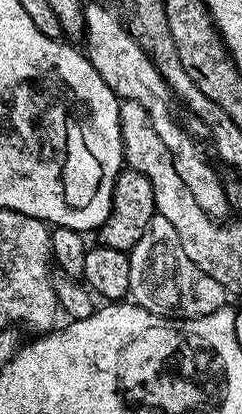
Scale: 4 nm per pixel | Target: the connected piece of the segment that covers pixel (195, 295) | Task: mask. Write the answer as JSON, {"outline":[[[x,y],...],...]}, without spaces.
{"outline":[[[157,214],[150,218],[146,234],[138,238],[138,246],[132,248],[128,257],[130,258],[130,300],[140,308],[150,310],[159,316],[189,320],[214,314],[214,310],[225,307],[224,287],[214,282],[210,274],[198,270],[194,262],[190,262],[186,250],[182,250],[178,230],[174,230],[174,226],[170,226],[170,222],[166,222],[164,216]]]}

